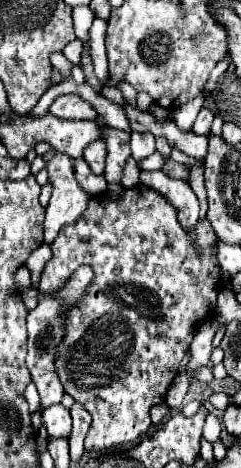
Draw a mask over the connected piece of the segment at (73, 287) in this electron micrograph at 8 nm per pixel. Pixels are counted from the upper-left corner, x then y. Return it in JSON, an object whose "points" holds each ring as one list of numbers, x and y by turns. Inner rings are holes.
{"points":[[80,266,74,276,70,278,70,282,66,284,66,288,62,288,60,292,56,292,54,296,38,296,38,306,28,314,28,356,26,356,26,366,32,374,32,382,36,384,36,390,40,394,40,406,42,410,58,404,64,396,64,388,54,372,54,358,56,358,56,348,64,336,64,328,62,328,62,312,74,302,78,300,86,288,90,286,94,278,94,272,90,266]]}

